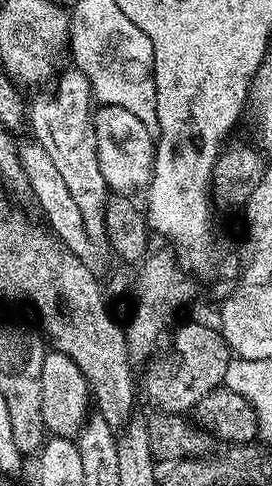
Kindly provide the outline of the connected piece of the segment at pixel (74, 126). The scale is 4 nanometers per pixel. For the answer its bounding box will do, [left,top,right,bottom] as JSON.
[28,68,108,236]

